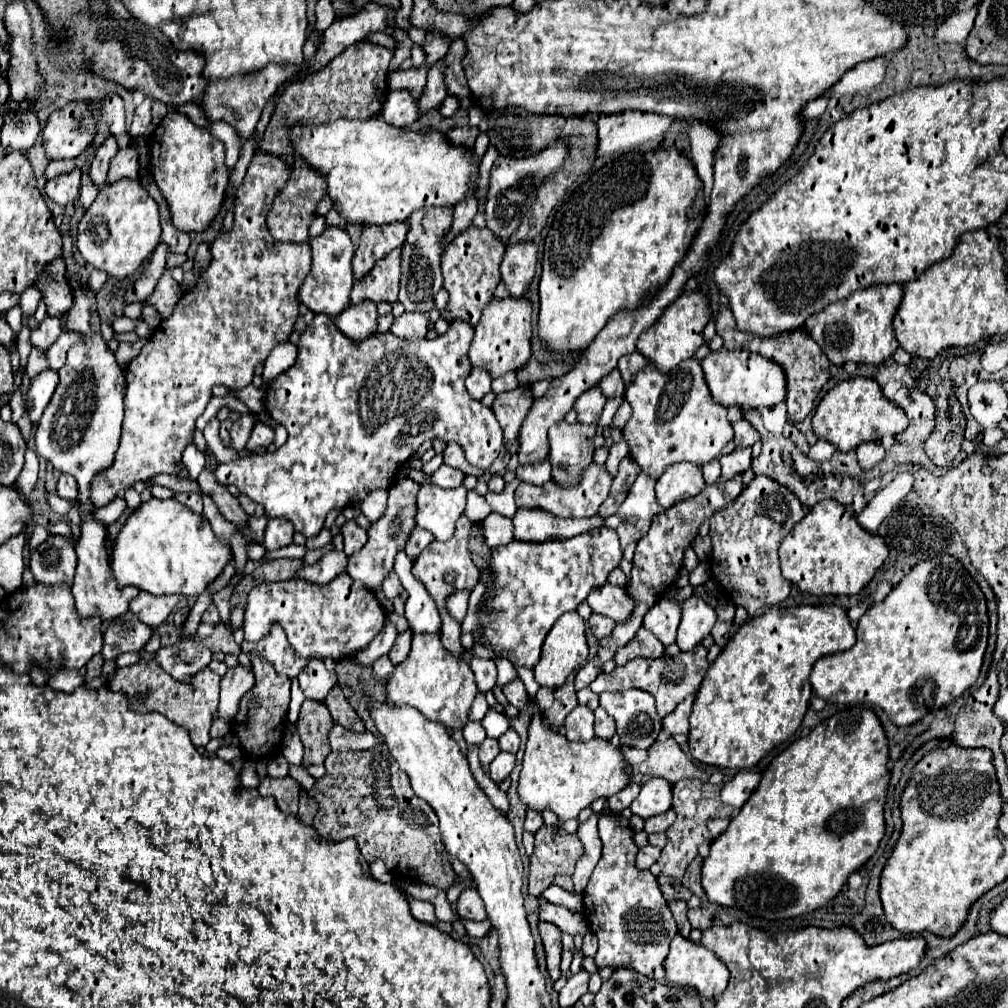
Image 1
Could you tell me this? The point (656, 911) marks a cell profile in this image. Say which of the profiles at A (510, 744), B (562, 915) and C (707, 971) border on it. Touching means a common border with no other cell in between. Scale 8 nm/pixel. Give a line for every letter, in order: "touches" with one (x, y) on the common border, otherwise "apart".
A: apart
B: touches (586, 921)
C: touches (668, 948)

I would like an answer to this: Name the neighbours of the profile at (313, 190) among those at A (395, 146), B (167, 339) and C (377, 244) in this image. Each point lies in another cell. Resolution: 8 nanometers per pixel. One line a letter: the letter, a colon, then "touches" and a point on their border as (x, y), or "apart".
A: touches (314, 171)
B: touches (267, 213)
C: apart

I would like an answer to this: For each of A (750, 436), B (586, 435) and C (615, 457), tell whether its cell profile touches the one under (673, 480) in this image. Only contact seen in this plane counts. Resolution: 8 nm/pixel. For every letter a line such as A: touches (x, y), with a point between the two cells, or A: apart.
A: apart
B: apart
C: apart

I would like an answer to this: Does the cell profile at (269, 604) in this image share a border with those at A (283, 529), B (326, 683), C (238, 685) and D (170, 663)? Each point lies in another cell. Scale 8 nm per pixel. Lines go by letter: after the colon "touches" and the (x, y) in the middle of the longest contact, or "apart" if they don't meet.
A: apart
B: touches (315, 657)
C: apart
D: apart

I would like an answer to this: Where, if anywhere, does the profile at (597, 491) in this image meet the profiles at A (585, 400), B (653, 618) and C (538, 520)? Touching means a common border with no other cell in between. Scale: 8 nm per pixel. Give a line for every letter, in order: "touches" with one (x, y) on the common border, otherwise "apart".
A: apart
B: apart
C: touches (556, 514)

